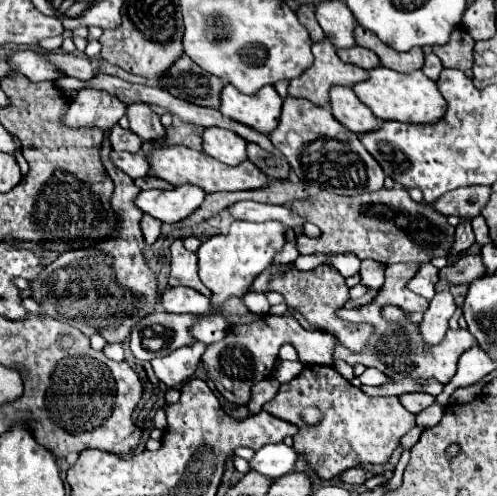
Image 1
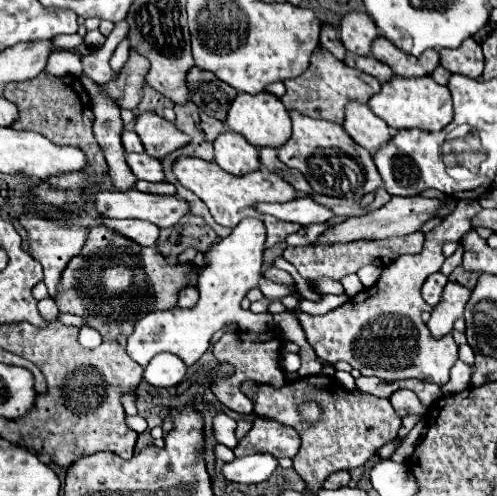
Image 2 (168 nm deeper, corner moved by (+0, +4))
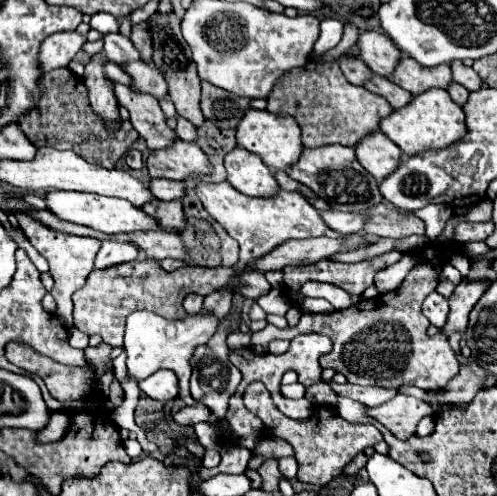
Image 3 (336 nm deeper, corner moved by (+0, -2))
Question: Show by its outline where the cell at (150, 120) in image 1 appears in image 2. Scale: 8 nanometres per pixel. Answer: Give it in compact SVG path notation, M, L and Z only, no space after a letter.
M144 111L136 115L136 125L134 125L144 149L148 155L162 159L170 151L186 145L190 137L174 127L174 123L166 121L158 113Z

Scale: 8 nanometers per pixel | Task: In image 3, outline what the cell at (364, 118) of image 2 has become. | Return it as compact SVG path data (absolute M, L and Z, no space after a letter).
M384 133L368 135L368 139L356 147L356 157L378 183L392 175L402 163L402 151Z

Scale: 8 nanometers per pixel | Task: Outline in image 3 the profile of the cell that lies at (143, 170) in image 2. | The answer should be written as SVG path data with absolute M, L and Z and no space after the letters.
M152 179L150 187L152 187L154 195L160 201L174 201L174 199L182 199L186 195L184 183L180 183L180 181L168 181L168 179L158 181L158 179Z

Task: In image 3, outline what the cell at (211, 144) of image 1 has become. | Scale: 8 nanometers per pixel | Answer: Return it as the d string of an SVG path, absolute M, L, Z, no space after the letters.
M236 147L236 151L230 151L226 155L224 167L228 171L230 185L240 193L250 197L262 197L262 199L278 195L280 187L272 171L264 165L264 161L258 155L242 147Z

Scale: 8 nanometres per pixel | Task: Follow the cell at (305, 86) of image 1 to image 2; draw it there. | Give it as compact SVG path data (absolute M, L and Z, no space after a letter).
M316 47L310 59L310 69L302 73L300 77L284 81L286 85L286 95L282 97L282 103L286 109L296 109L304 115L316 117L316 119L326 119L326 121L344 121L344 105L350 99L358 99L362 103L368 101L372 93L378 93L380 81L370 77L368 73L360 73L354 67L348 67L344 61L338 61L330 51L324 47Z

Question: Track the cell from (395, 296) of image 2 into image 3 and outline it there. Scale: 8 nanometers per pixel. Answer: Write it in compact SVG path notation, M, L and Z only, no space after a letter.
M414 267L404 279L404 283L392 293L380 295L370 301L360 301L354 307L344 309L344 311L332 311L326 315L304 315L296 327L279 329L268 323L263 330L252 334L250 348L255 354L264 355L268 353L268 344L274 339L290 341L296 335L320 333L320 335L328 335L334 343L334 351L326 355L324 359L320 359L320 367L342 373L348 379L348 383L378 385L378 387L390 387L390 389L398 389L402 385L414 385L414 387L428 389L428 391L442 389L458 373L458 359L444 333L428 337L424 329L424 315L420 307L422 307L422 299L436 289L436 281L438 281L436 271L432 271L432 267Z

